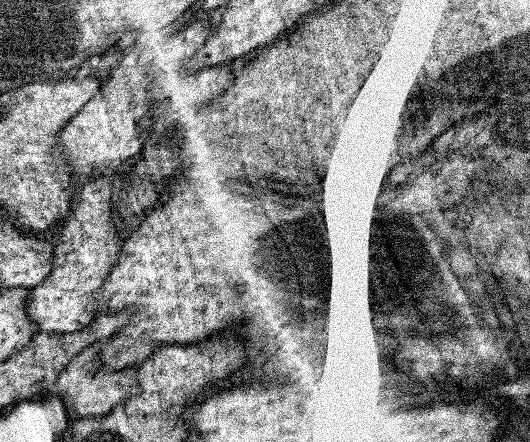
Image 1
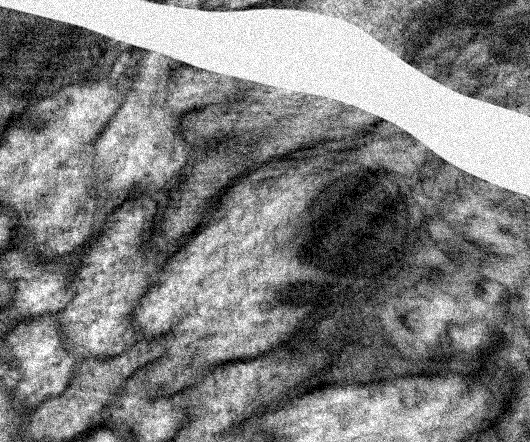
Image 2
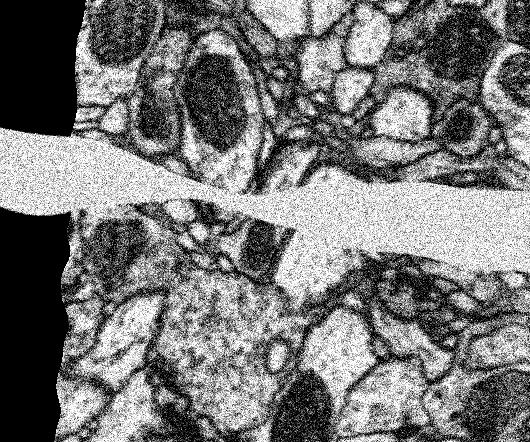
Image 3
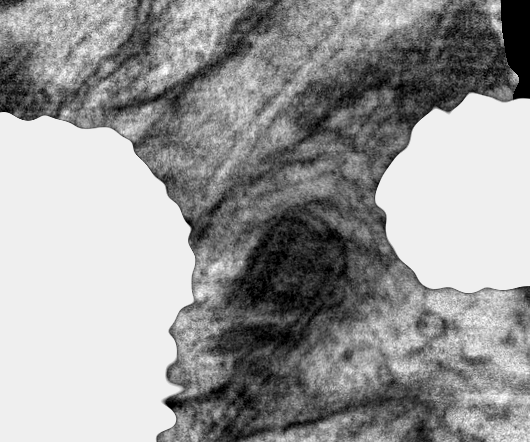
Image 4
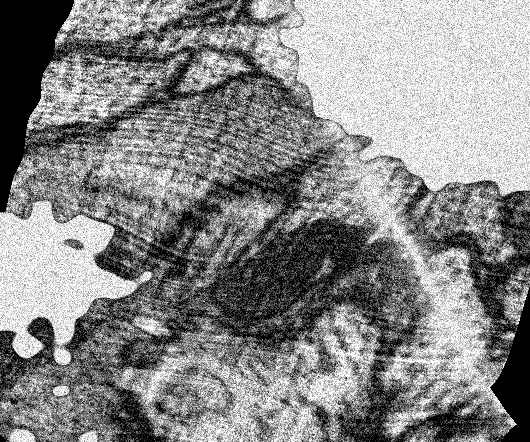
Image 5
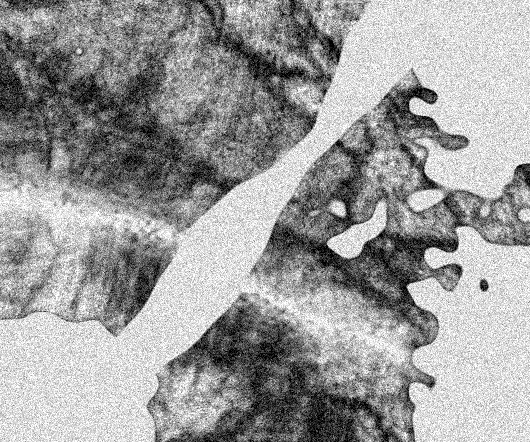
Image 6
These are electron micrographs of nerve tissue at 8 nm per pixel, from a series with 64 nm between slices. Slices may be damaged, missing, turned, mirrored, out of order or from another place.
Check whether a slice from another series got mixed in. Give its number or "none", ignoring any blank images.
3

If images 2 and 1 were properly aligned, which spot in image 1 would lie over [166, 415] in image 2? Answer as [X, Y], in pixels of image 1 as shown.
[103, 391]

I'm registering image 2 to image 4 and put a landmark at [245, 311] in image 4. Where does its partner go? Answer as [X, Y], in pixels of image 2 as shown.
[289, 263]

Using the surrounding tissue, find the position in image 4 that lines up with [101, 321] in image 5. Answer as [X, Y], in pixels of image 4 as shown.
[380, 124]

